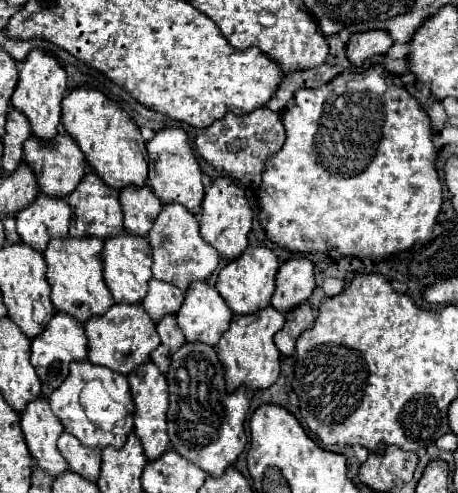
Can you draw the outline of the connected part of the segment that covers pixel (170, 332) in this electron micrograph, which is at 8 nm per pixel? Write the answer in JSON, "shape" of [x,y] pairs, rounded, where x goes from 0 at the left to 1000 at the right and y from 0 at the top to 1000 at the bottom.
{"shape":[[[365,639],[347,659],[343,659],[343,675],[352,684],[352,700],[343,704],[343,712],[334,712],[330,732],[347,744],[347,753],[360,761],[369,753],[369,728],[382,712],[391,712],[404,700],[404,684],[395,680],[395,667],[386,663],[382,639]]]}

